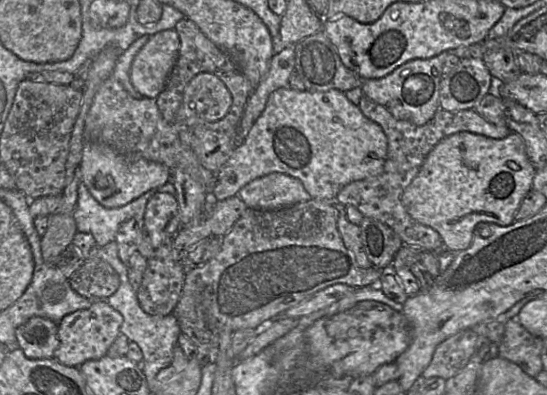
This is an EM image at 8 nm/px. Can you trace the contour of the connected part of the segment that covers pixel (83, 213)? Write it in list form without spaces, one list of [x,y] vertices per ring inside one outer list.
[[[84,183],[77,189],[77,202],[72,212],[77,232],[91,234],[98,247],[115,241],[120,225],[131,218],[143,218],[149,199],[158,192],[151,189],[118,208],[105,208],[90,194]]]

